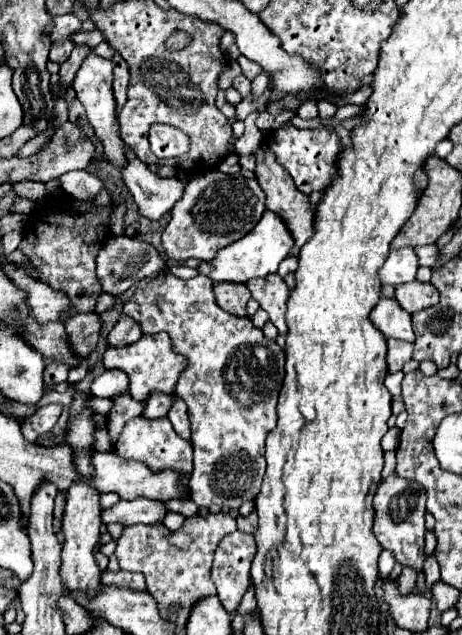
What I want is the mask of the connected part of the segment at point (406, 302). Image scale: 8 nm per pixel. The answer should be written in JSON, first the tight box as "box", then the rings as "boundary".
{"box":[395,282,439,314],"boundary":[[[407,282],[407,284],[399,284],[395,288],[395,300],[399,302],[399,306],[403,310],[407,310],[409,314],[417,312],[417,310],[425,310],[437,304],[439,300],[439,292],[437,288],[433,288],[431,282]]]}

